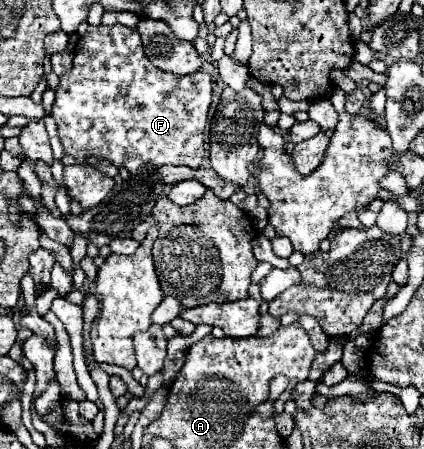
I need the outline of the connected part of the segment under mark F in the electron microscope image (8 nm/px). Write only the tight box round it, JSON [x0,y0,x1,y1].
[52,24,212,176]

